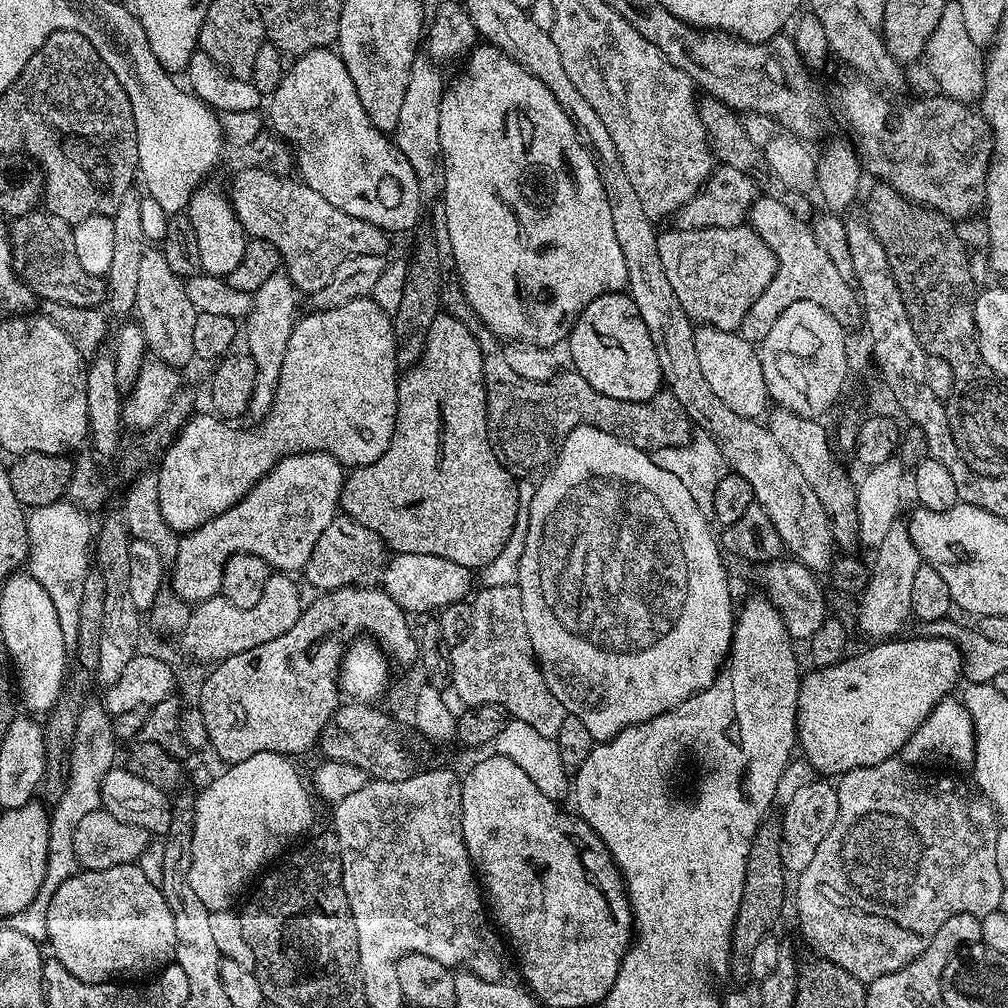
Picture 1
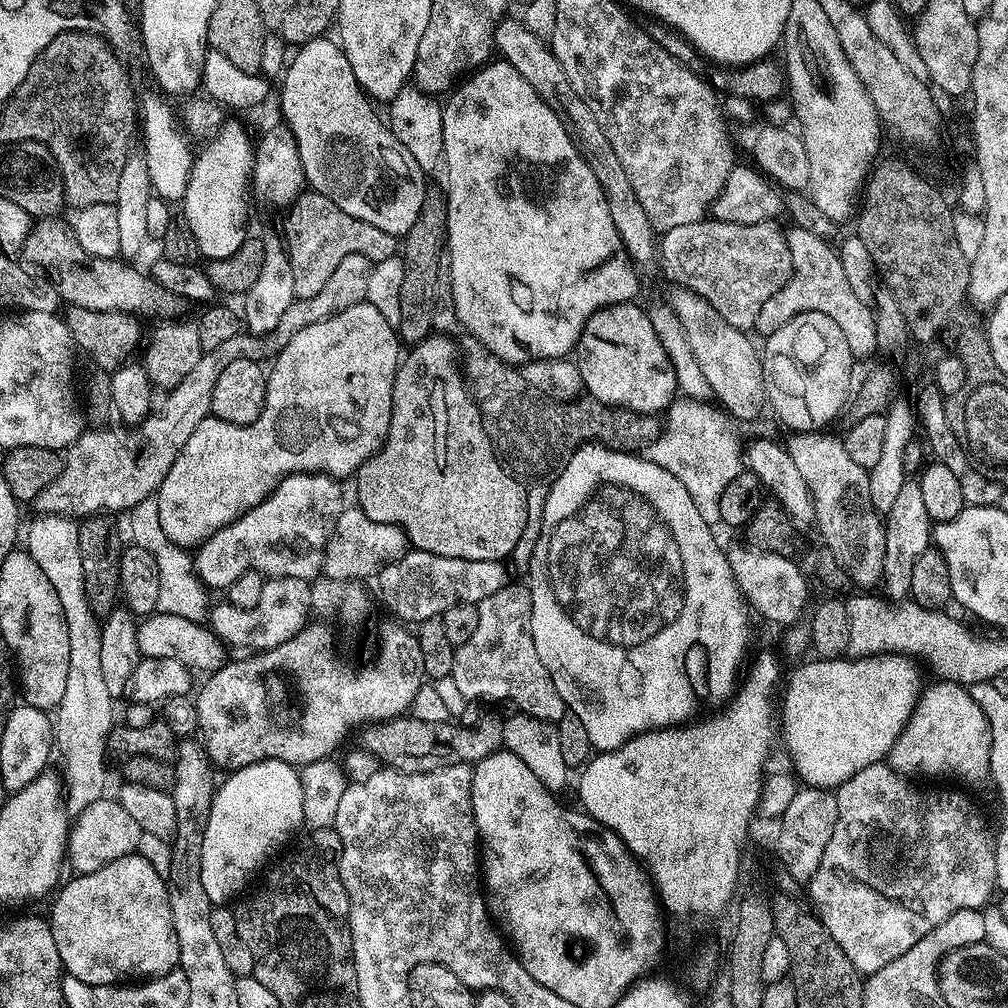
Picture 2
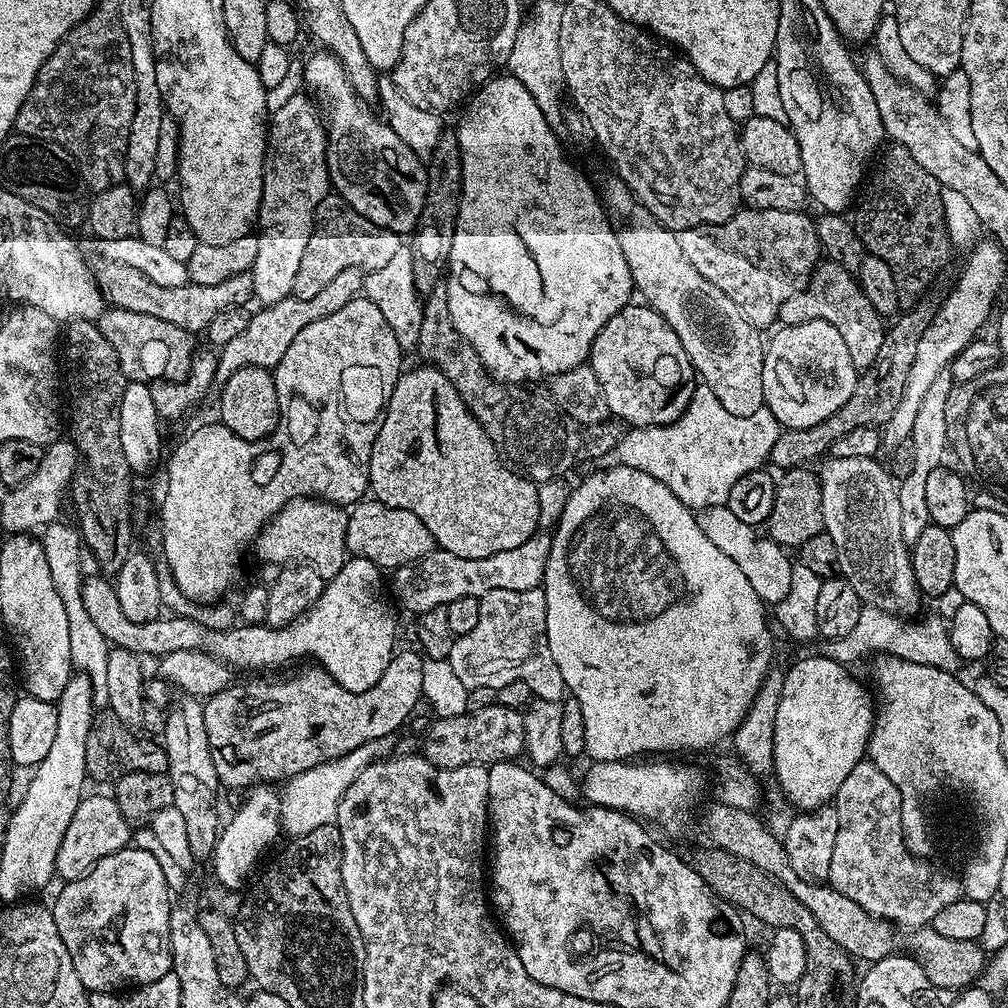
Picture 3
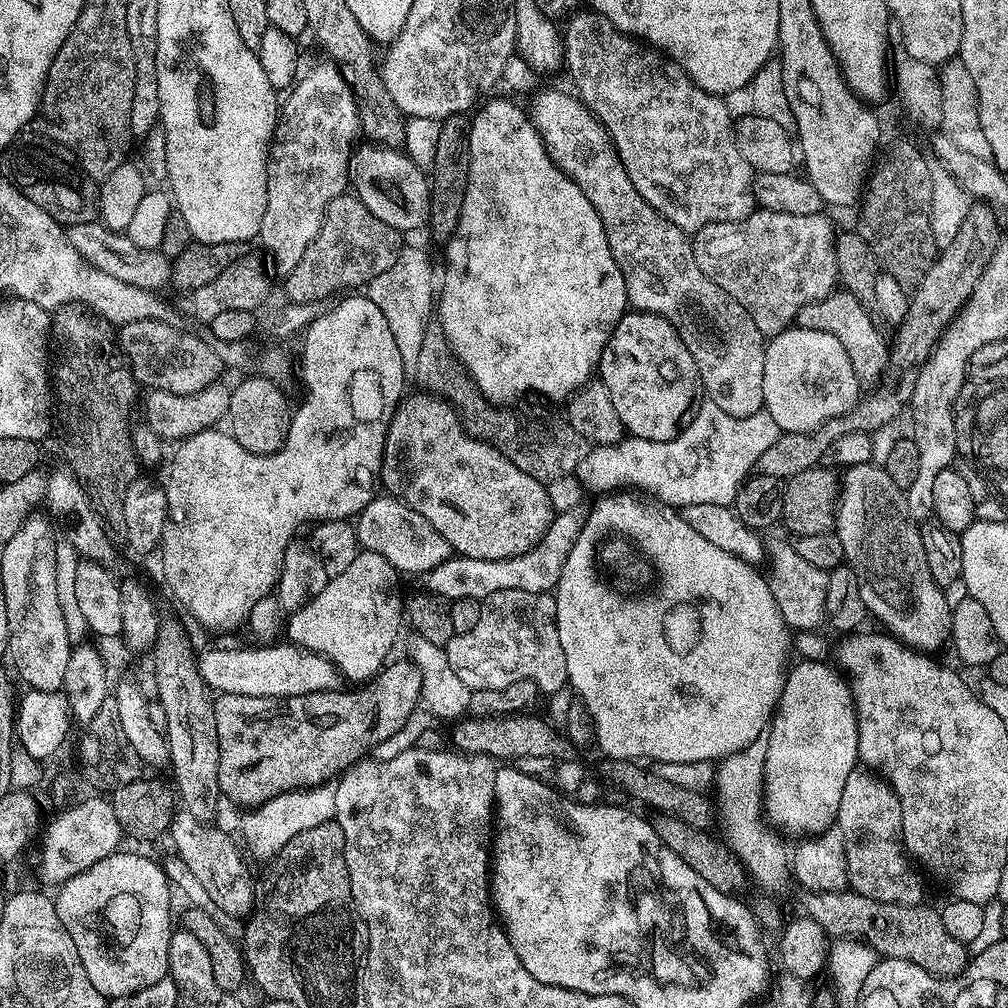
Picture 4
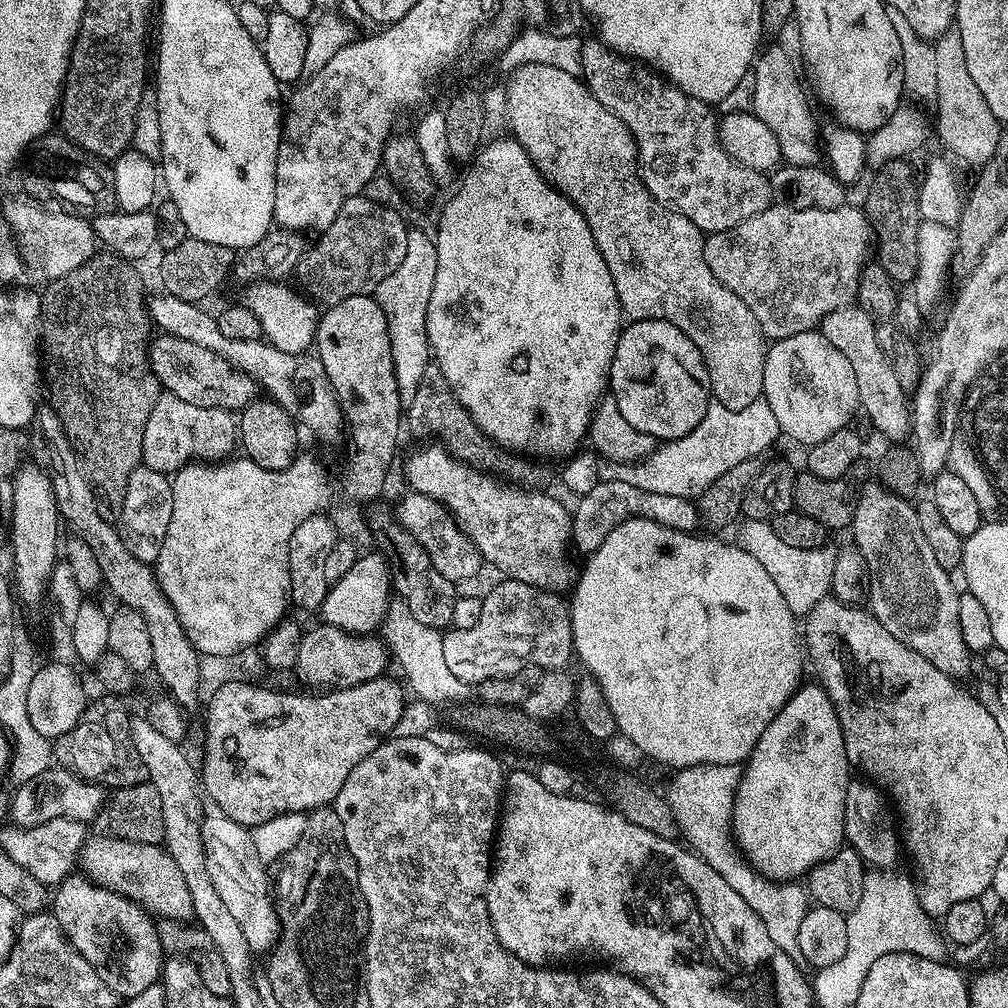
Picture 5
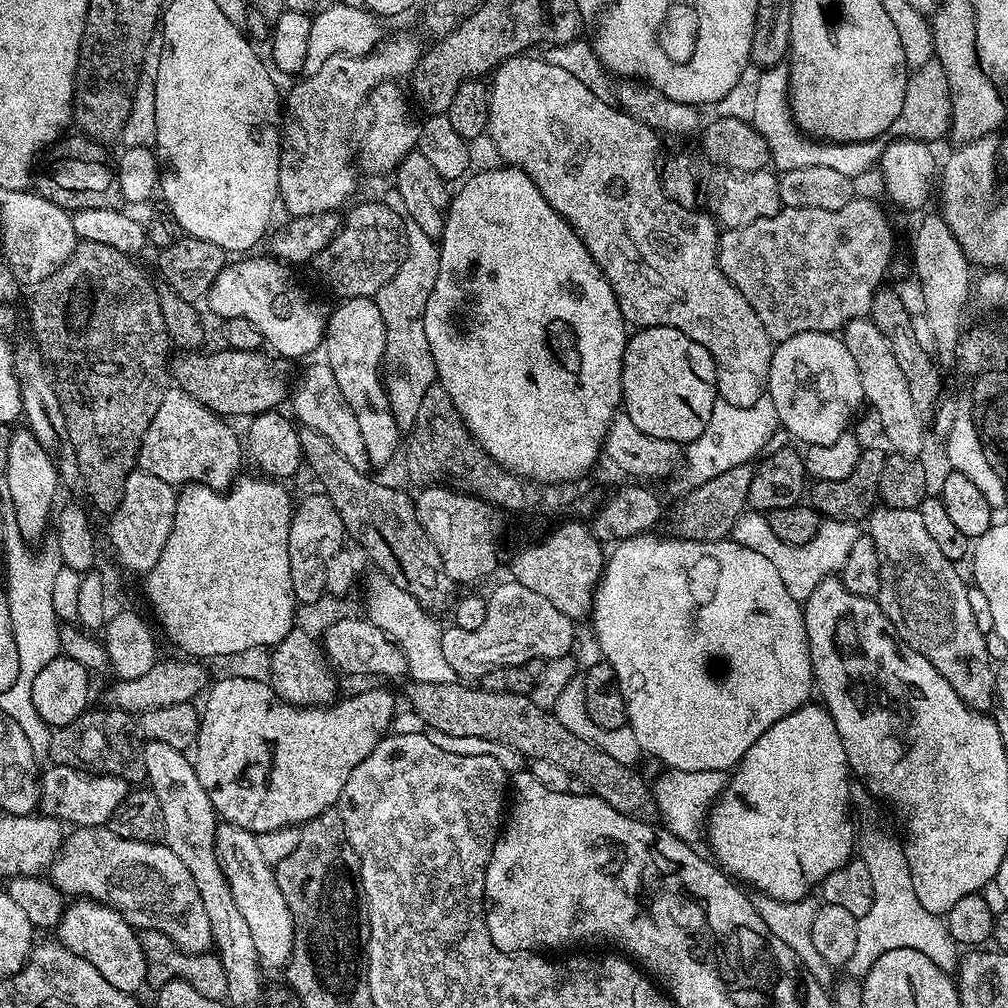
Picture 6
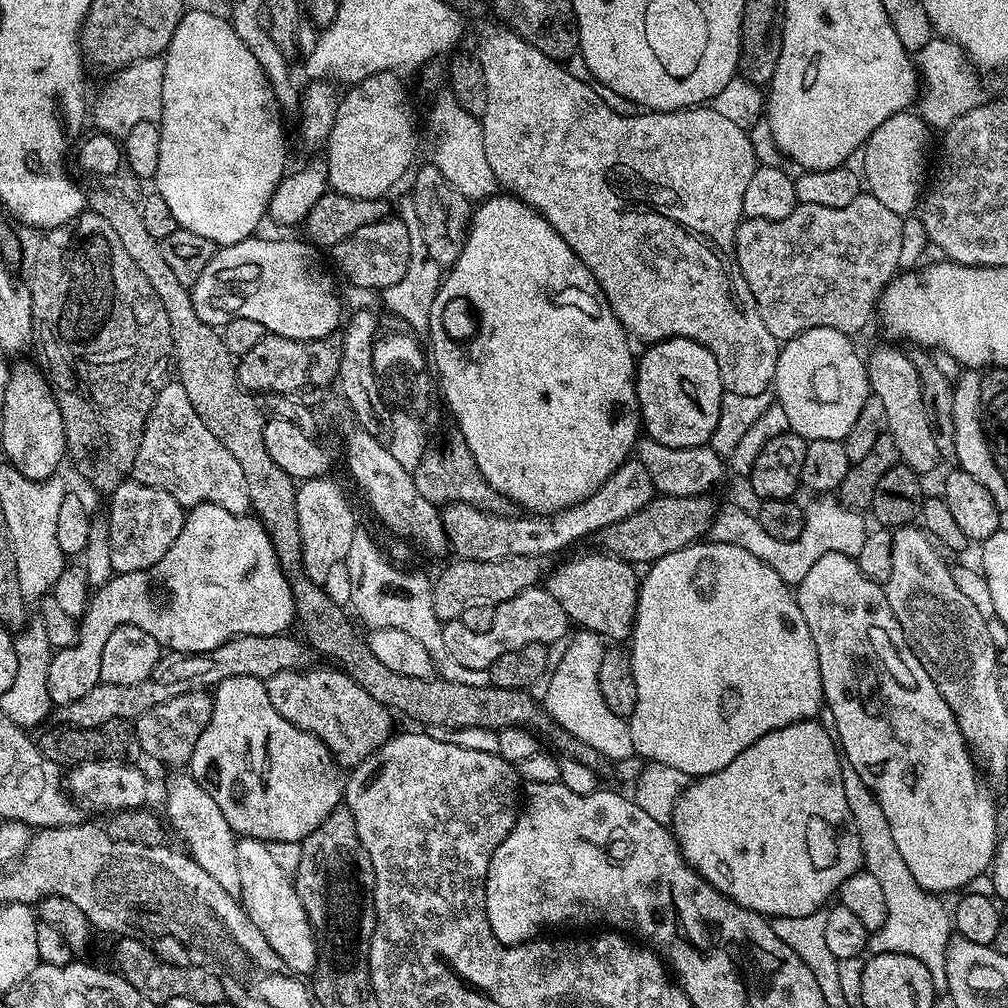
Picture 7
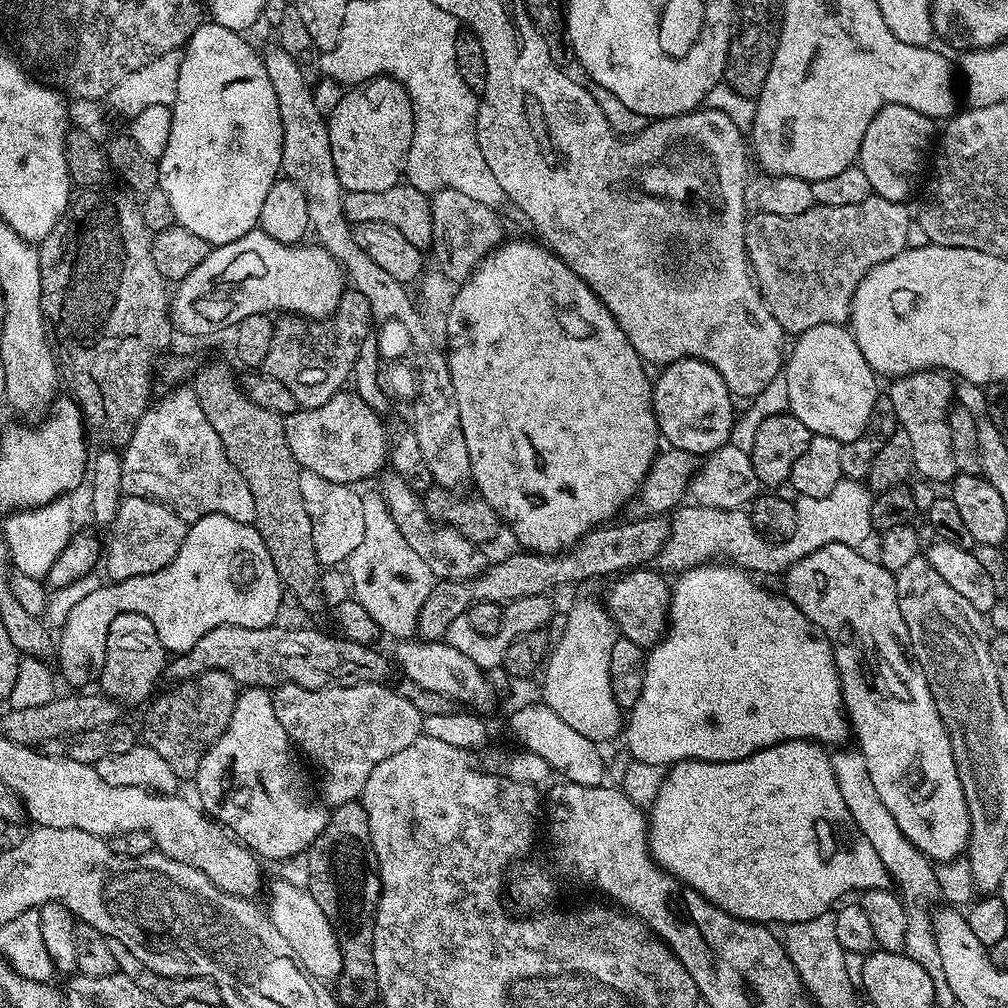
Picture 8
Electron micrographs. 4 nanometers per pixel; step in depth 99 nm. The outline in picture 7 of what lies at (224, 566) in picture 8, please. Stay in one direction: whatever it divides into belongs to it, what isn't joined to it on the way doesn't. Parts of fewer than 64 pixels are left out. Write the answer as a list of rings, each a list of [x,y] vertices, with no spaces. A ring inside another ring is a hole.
[[[199,504],[198,507],[191,509],[185,515],[182,531],[179,532],[178,538],[174,538],[174,546],[170,546],[170,550],[166,550],[165,556],[153,568],[134,570],[133,572],[117,572],[101,588],[97,588],[91,593],[88,608],[78,620],[79,632],[77,634],[77,641],[69,648],[61,648],[53,651],[52,661],[50,662],[50,674],[46,678],[46,690],[50,692],[52,703],[56,706],[75,702],[78,698],[83,698],[85,694],[90,694],[90,690],[94,690],[94,686],[101,683],[102,646],[106,646],[106,638],[110,638],[110,634],[114,629],[123,624],[138,626],[142,630],[146,630],[146,634],[150,634],[150,638],[154,638],[154,642],[158,642],[161,649],[169,652],[191,654],[194,652],[209,652],[218,646],[222,646],[228,640],[233,640],[236,636],[279,636],[287,633],[291,629],[288,627],[291,624],[293,627],[295,620],[296,607],[294,606],[294,598],[292,597],[292,582],[284,575],[284,571],[281,570],[278,558],[274,554],[274,546],[262,526],[262,522],[257,520],[255,515],[252,514],[239,516],[238,514],[224,512],[222,506]]]

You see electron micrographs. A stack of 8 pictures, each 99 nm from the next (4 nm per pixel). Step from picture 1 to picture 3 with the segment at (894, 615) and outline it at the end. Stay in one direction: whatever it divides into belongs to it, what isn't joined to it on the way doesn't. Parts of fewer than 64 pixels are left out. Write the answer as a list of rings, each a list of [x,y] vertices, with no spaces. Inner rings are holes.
[[[945,374],[934,378],[925,397],[922,398],[918,415],[914,418],[914,430],[912,431],[912,442],[915,451],[915,463],[913,473],[906,479],[899,481],[900,502],[902,504],[902,538],[911,544],[926,530],[929,524],[928,511],[926,510],[926,481],[929,474],[935,468],[945,463],[944,455],[949,455],[950,445],[946,434],[946,402],[950,398],[954,387],[951,375]]]

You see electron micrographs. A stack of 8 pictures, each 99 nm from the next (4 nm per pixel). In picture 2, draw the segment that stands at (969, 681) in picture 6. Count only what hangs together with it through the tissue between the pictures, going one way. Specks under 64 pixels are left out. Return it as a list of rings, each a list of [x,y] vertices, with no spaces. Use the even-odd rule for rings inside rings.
[[[823,431],[798,432],[789,435],[786,447],[812,495],[814,521],[820,527],[823,547],[838,558],[838,566],[846,570],[857,589],[872,590],[884,579],[884,520],[872,501],[868,469],[851,460],[839,435],[824,435],[828,434]]]

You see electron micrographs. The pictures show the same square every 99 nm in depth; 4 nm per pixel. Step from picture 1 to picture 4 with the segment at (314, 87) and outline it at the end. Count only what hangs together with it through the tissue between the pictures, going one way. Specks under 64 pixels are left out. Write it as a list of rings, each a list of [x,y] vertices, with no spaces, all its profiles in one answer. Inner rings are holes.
[[[366,144],[362,149],[359,147],[349,160],[349,175],[355,195],[366,208],[392,229],[407,234],[420,227],[423,229],[428,223],[431,185],[425,171],[423,174],[404,154],[399,149]]]

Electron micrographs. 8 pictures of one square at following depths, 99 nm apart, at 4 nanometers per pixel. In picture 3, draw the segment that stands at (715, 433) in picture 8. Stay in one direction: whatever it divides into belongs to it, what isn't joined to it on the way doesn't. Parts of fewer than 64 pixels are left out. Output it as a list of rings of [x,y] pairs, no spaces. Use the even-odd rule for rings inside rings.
[[[630,302],[602,330],[598,330],[598,338],[592,343],[590,363],[598,383],[602,385],[602,394],[606,394],[606,406],[613,417],[625,420],[625,425],[633,428],[649,428],[674,422],[690,406],[690,398],[694,394],[698,377],[682,342],[678,342],[678,334],[658,314],[643,302]]]

